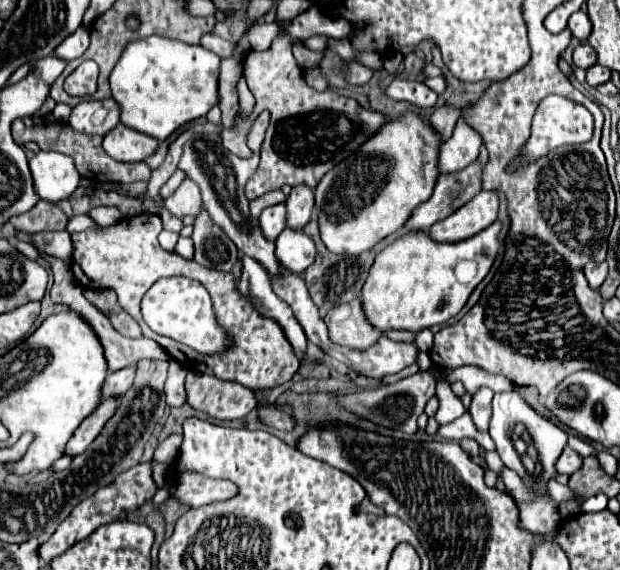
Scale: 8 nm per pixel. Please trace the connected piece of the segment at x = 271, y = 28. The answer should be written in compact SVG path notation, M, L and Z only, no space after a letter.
M255 22L247 31L247 38L253 50L265 50L275 36L281 34L281 26L276 23Z

